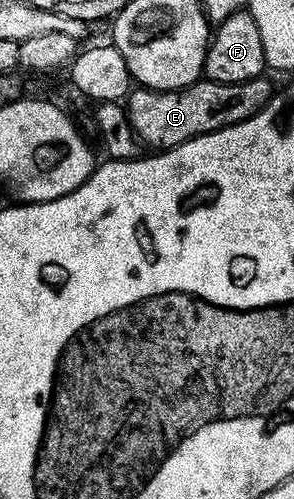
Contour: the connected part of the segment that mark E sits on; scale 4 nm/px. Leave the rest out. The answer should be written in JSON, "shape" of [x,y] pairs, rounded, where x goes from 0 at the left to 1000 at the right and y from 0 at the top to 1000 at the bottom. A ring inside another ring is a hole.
{"shape":[[[891,154],[823,166],[735,166],[687,156],[616,182],[514,182],[503,174],[466,170],[422,200],[422,222],[459,271],[497,297],[578,303],[663,275],[731,267],[891,222],[935,188],[935,174],[908,158]]]}

